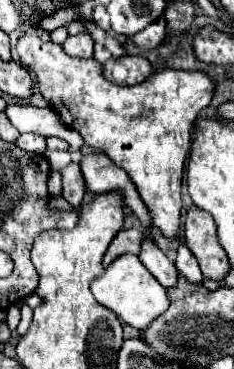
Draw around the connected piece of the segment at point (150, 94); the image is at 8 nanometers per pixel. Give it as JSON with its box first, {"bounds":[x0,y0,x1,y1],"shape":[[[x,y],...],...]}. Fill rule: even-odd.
{"bounds":[17,23,217,241],"shape":[[[29,23],[29,29],[19,37],[17,53],[21,63],[31,69],[37,77],[41,95],[55,107],[59,117],[67,127],[83,129],[85,143],[93,149],[103,151],[113,159],[113,163],[127,171],[129,179],[135,183],[139,197],[151,215],[151,225],[161,231],[169,241],[181,239],[181,179],[183,167],[189,153],[191,125],[197,119],[199,111],[205,109],[217,89],[217,83],[205,71],[183,71],[183,69],[163,69],[153,73],[139,85],[121,87],[101,79],[101,63],[81,57],[69,57],[63,53],[61,45],[49,41],[49,33],[37,29],[35,23]]]}

